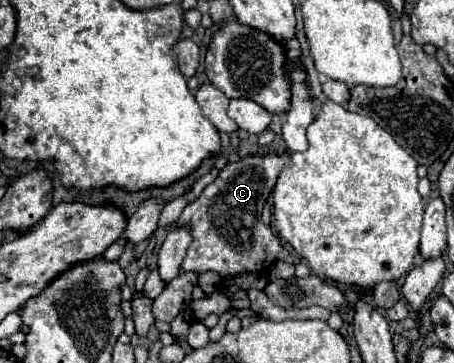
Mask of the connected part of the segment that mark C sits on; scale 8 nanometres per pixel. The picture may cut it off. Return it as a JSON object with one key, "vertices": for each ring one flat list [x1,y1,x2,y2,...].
{"vertices":[[266,153,266,155,246,155,236,163,228,163,216,177,214,183,210,183,198,199,194,199,192,203,188,203,182,211,182,215,178,217,178,225,190,225,192,227,192,245,188,247,188,255,182,263,182,271,196,271,196,273,204,273,204,271,216,271,222,275,222,279,230,279,238,273,246,273,246,271,264,271,268,269,274,261,282,259,292,263,290,253,284,249,282,241,278,239,278,235,262,223,262,207,268,201,268,195,272,193,272,189,276,187,278,175,280,171,290,163,290,153]]}

